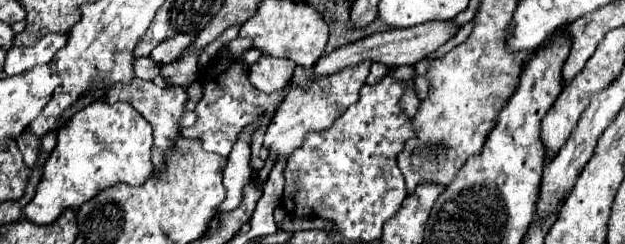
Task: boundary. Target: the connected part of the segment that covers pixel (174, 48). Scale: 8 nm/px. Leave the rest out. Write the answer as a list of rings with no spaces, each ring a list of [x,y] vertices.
[[[173,35],[171,39],[165,39],[163,43],[159,43],[159,47],[155,51],[151,51],[151,59],[159,65],[167,65],[173,63],[175,59],[179,59],[179,55],[187,49],[187,35]]]

